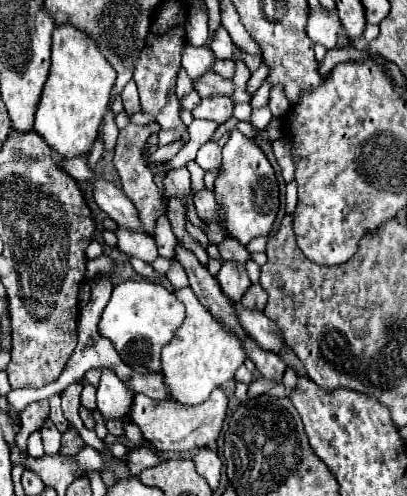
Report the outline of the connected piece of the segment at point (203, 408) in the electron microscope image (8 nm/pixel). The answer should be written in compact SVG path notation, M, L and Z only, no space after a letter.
M220 388L214 390L206 402L194 408L178 408L178 404L166 404L166 400L150 400L148 396L134 396L128 420L140 428L142 438L158 452L170 452L170 450L186 452L216 442L226 418L226 410L228 410L228 398Z

